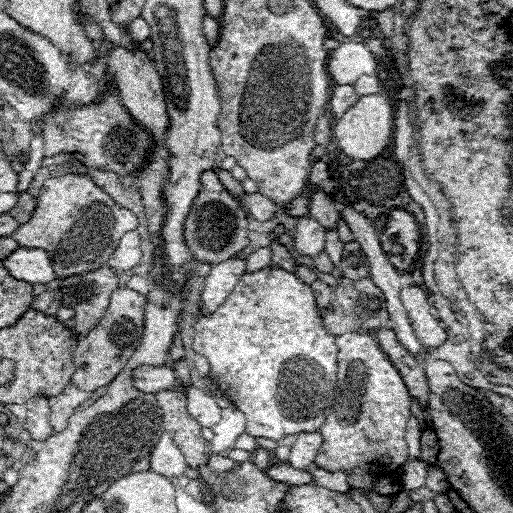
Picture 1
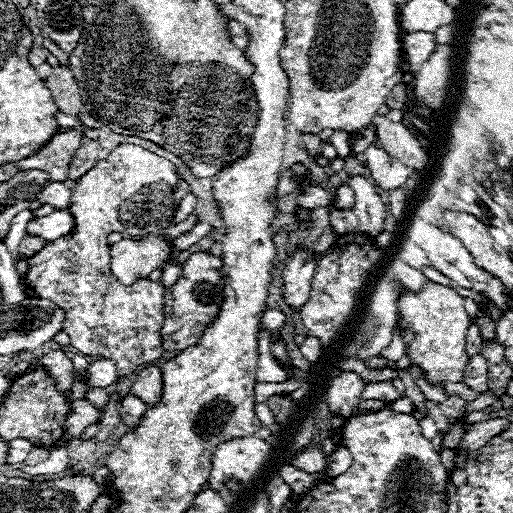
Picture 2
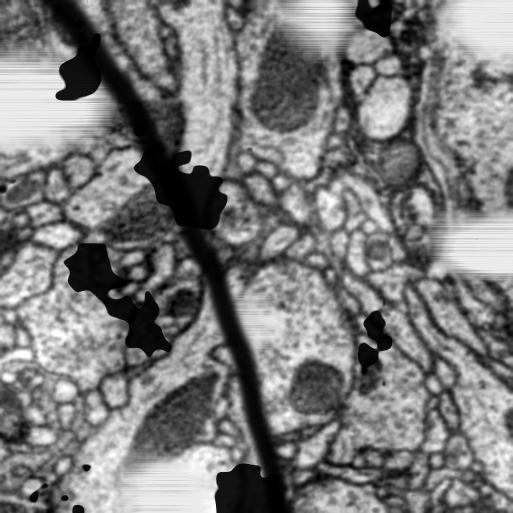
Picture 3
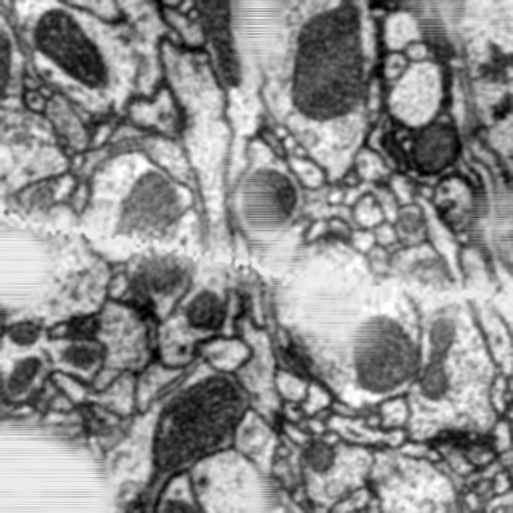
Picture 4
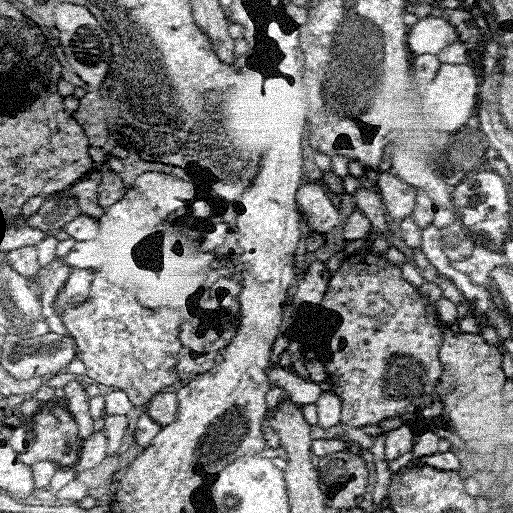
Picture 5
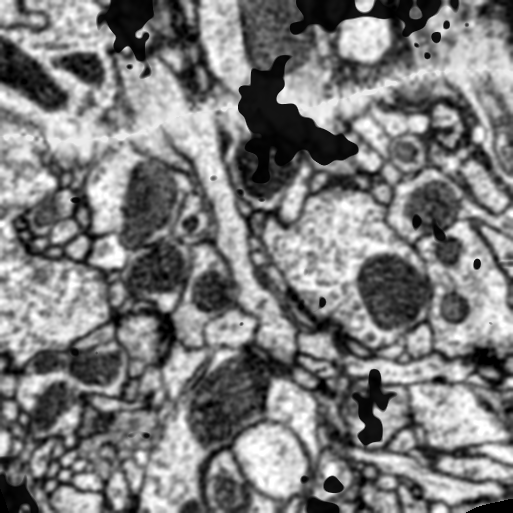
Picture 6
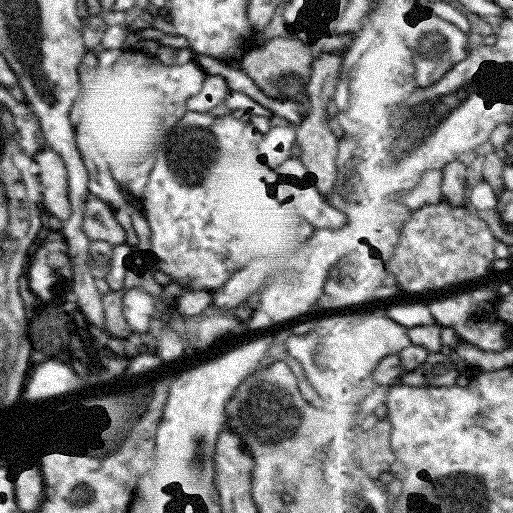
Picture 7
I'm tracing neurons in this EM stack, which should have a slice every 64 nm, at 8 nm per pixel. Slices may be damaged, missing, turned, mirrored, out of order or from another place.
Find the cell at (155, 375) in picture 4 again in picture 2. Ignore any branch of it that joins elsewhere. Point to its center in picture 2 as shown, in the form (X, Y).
(149, 386)

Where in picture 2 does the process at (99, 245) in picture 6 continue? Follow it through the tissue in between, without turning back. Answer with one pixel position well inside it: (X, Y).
(61, 224)

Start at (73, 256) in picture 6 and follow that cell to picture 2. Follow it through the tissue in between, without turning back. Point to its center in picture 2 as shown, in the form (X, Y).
(57, 194)

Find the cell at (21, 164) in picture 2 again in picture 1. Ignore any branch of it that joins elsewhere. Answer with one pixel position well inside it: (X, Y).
(5, 225)

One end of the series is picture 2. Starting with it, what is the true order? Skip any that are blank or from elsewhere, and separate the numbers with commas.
2, 5, 3, 7, 1, 4, 6

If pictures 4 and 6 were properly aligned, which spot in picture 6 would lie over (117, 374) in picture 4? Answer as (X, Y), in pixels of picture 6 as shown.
(141, 376)

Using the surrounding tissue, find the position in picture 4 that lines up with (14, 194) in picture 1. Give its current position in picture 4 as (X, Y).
(69, 177)

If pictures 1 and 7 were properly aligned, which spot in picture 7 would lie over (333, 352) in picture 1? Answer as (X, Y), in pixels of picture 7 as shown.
(150, 185)

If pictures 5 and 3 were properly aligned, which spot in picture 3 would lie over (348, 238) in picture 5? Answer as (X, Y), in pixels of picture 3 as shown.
(271, 248)

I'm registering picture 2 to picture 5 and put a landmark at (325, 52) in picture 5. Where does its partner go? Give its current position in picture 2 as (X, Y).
(311, 27)

